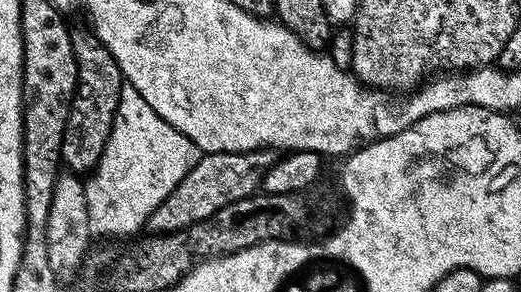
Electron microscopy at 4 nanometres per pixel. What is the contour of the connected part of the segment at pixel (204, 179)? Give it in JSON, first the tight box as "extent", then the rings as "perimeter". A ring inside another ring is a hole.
{"extent":[147,148,276,233],"perimeter":[[[269,148],[247,150],[244,153],[204,153],[198,164],[147,218],[150,233],[171,233],[186,230],[201,220],[213,216],[226,204],[251,197],[262,185],[265,172],[274,164],[276,153]]]}

